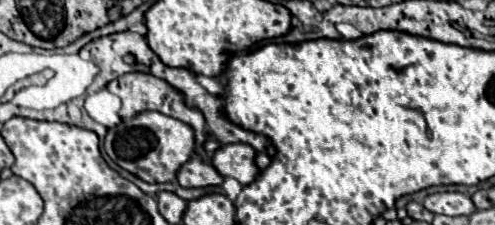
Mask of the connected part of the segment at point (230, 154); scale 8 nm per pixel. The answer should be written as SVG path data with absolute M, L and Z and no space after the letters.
M242 143L220 147L212 157L212 165L222 177L232 177L242 187L250 185L260 173L256 165L256 151L250 145Z

